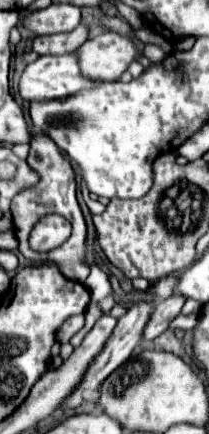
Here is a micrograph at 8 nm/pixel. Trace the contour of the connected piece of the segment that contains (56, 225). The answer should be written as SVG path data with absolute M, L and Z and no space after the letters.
M45 215L31 231L31 237L29 237L29 245L31 249L35 251L45 251L45 245L57 245L61 243L59 241L59 233L61 229L67 233L63 239L67 239L71 233L71 223L61 217L61 215Z

